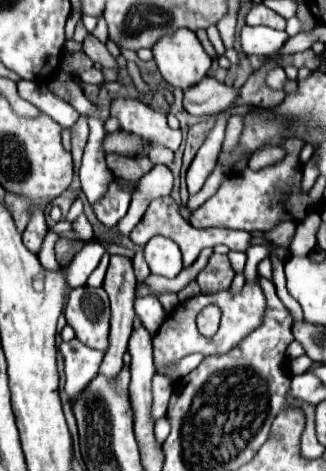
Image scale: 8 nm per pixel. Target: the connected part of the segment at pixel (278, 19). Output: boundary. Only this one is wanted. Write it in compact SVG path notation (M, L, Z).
M252 6L252 10L246 16L246 24L250 24L250 26L262 24L262 26L270 26L274 30L284 30L286 20L266 6Z

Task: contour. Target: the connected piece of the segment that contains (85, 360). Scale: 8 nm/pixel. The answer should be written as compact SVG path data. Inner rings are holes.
M78 338L62 342L58 348L64 358L64 374L66 374L64 390L70 396L70 400L76 402L78 396L88 388L88 384L98 374L104 352L82 344Z

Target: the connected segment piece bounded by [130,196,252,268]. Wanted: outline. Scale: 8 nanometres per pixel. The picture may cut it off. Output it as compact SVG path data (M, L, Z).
M164 196L164 198L156 198L152 200L152 204L148 206L146 214L142 216L142 220L138 222L138 226L132 230L130 240L138 246L146 246L146 242L154 236L166 236L170 240L174 240L180 250L182 250L182 260L184 260L184 268L192 266L192 262L198 258L200 250L206 246L216 246L216 244L226 244L230 250L240 250L246 252L250 246L250 234L244 230L230 230L230 228L194 228L188 220L182 218L180 214L180 206L174 202L174 198Z

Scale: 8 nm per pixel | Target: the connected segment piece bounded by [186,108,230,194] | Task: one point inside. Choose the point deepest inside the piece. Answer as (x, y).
(207, 156)

